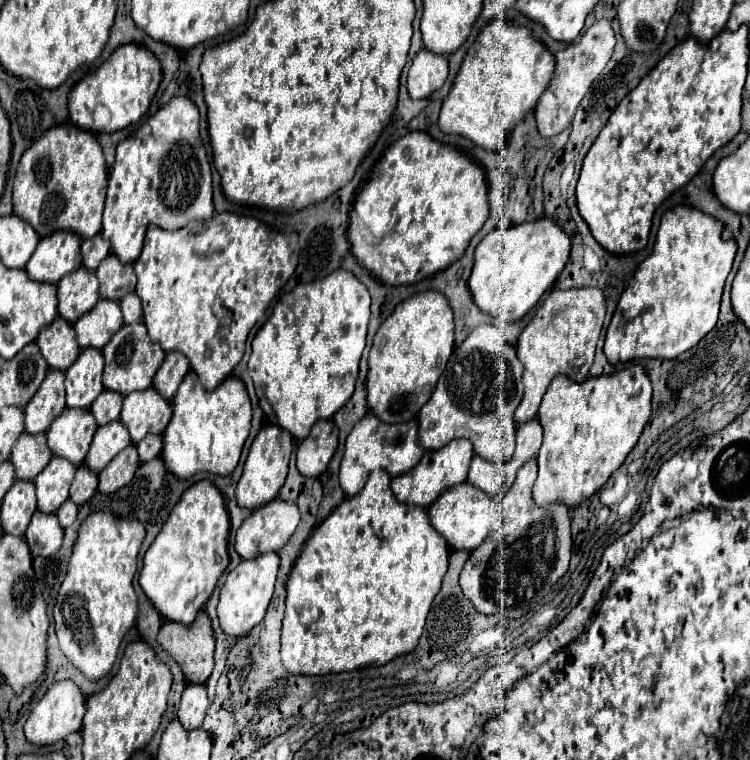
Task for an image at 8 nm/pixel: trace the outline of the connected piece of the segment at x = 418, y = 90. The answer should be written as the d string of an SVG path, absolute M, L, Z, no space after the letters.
M422 48L408 72L408 94L410 98L428 98L448 78L448 58L438 56Z

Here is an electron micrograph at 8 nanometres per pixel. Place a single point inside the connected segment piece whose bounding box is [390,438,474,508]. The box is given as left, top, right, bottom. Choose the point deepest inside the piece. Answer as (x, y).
(439, 470)

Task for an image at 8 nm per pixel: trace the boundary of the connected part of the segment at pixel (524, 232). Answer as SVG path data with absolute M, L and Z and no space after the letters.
M550 218L524 222L508 228L494 228L476 248L476 262L468 280L476 306L502 320L516 322L528 314L548 288L554 286L568 262L570 238Z

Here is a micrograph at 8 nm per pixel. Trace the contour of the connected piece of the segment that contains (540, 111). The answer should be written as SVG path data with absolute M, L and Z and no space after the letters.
M602 18L602 20L594 22L572 44L568 44L560 52L556 52L554 76L552 76L546 92L540 96L538 106L534 110L536 126L538 126L538 132L540 132L542 138L558 136L562 130L566 130L570 126L570 120L574 118L574 114L576 114L584 94L588 92L590 84L596 80L596 76L608 64L608 60L610 60L610 56L614 52L614 44L616 44L616 36L614 36L614 30L612 30L612 22Z

